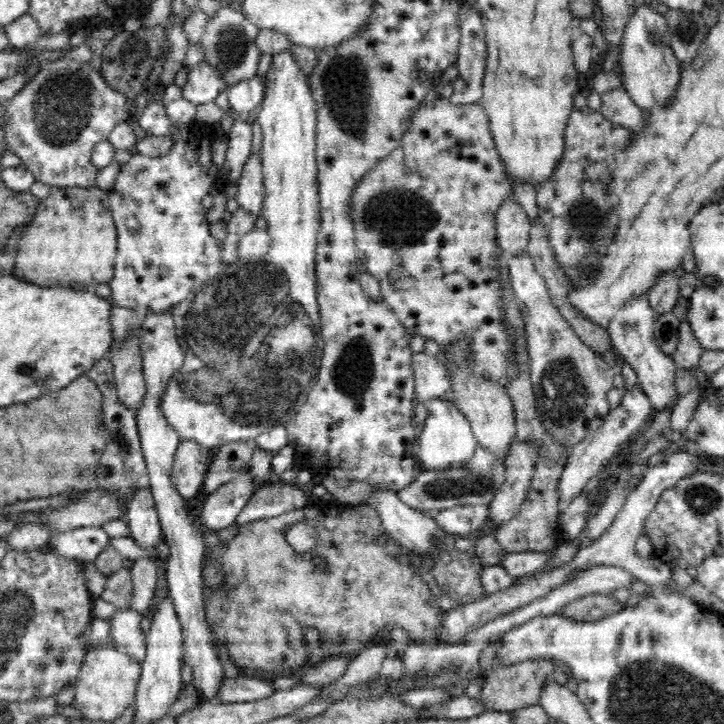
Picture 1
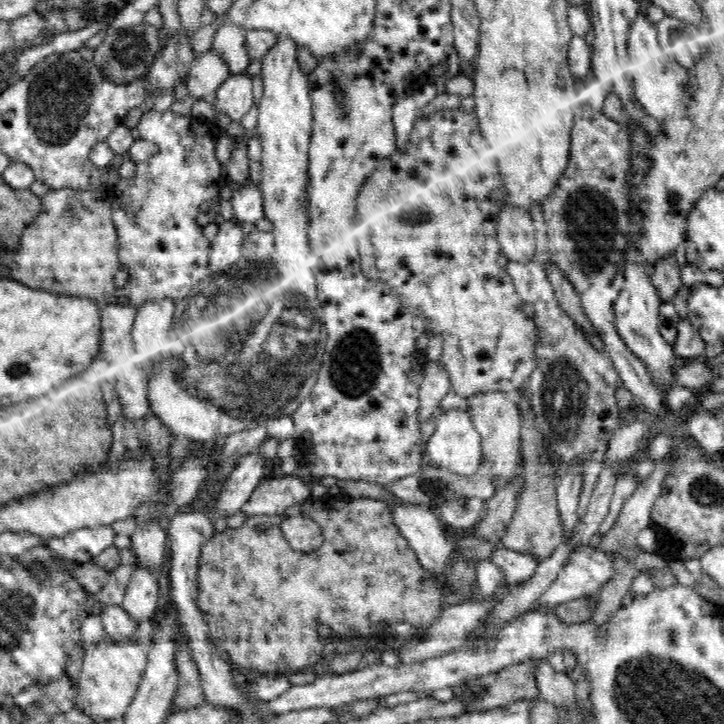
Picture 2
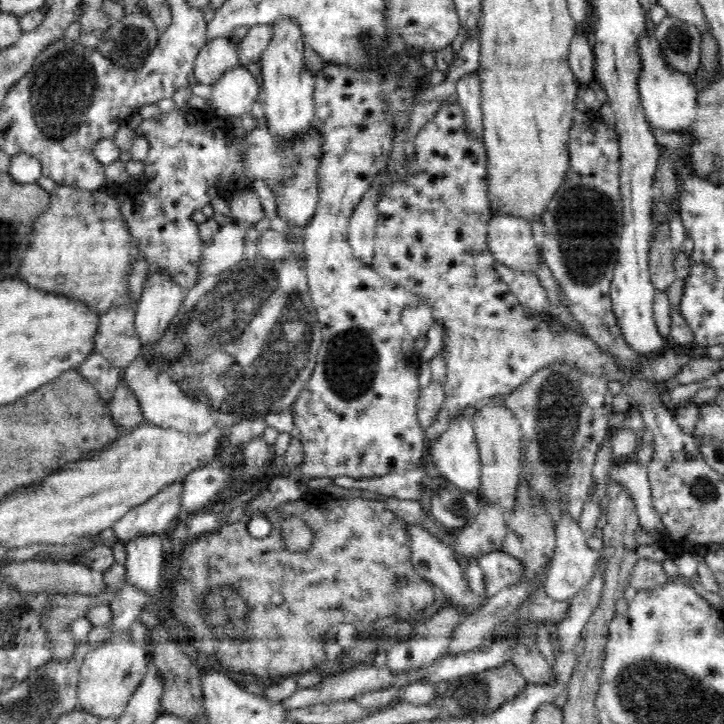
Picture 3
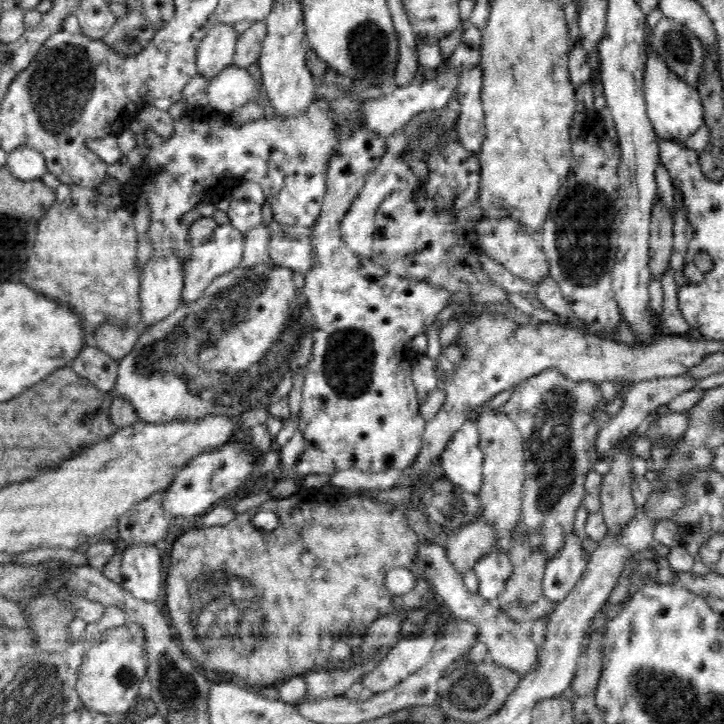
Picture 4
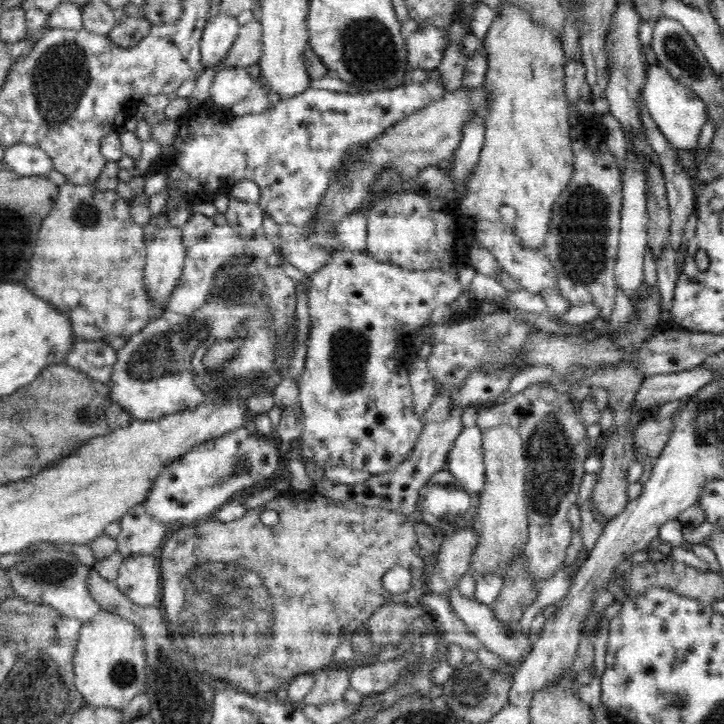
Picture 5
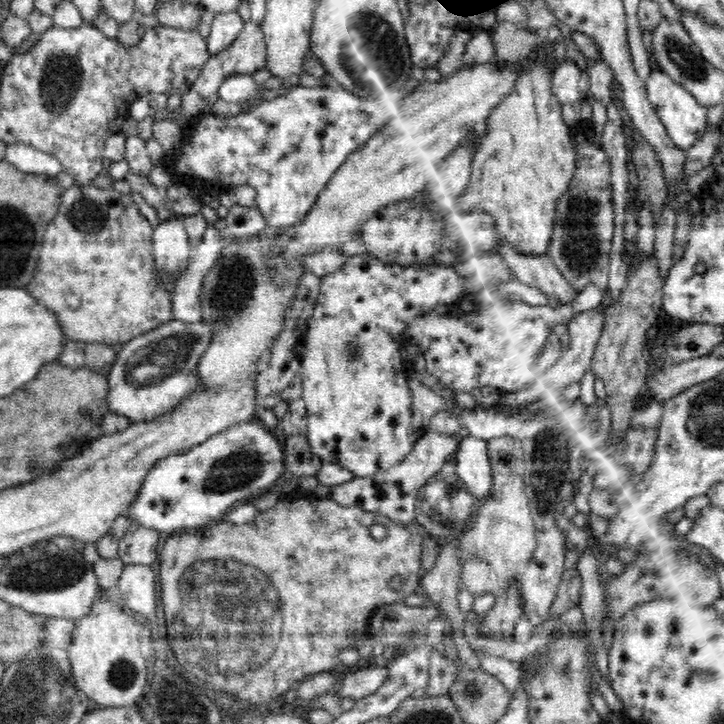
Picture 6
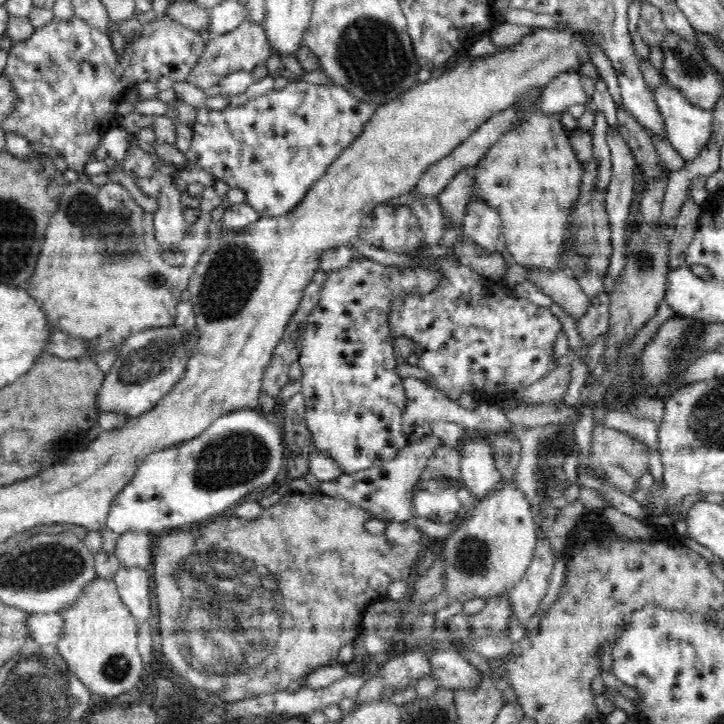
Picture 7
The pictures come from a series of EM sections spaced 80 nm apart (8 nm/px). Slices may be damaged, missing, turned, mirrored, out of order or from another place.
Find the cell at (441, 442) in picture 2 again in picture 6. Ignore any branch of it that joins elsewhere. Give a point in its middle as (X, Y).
(472, 461)

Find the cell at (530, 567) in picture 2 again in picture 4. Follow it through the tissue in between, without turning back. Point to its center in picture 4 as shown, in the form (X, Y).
(493, 571)

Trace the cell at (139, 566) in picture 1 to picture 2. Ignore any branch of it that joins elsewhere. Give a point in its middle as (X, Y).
(141, 600)

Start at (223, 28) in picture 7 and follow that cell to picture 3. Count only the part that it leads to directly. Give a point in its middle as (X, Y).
(218, 55)

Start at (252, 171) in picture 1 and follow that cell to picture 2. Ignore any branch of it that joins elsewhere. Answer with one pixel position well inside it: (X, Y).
(247, 206)

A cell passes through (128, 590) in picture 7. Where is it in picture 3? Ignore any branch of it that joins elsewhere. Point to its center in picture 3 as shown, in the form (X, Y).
(145, 555)

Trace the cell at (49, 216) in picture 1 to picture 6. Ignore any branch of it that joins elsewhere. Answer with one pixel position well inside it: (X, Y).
(100, 246)

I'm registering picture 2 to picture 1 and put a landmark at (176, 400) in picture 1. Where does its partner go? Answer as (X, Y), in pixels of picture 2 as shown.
(180, 398)

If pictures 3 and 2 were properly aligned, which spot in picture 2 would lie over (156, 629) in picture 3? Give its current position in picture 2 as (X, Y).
(160, 627)

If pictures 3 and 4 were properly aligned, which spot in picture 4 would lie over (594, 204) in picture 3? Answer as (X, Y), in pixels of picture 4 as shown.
(594, 204)

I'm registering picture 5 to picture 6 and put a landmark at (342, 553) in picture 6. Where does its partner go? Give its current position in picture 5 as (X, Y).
(340, 549)

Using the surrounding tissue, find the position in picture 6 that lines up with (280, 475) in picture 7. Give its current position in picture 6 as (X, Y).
(282, 479)

